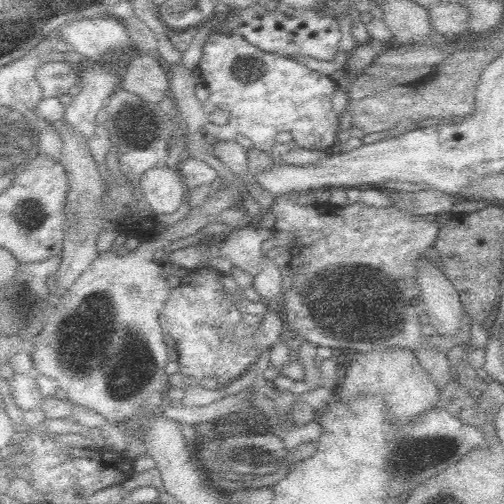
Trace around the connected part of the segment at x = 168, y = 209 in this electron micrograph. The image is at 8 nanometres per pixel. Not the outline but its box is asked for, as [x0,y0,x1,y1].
[137,165,185,219]

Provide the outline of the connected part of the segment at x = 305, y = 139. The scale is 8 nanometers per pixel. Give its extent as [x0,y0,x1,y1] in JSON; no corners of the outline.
[198,31,341,153]

